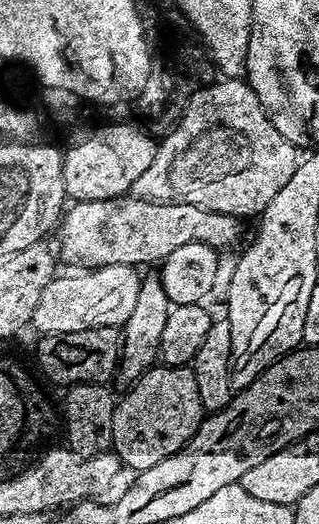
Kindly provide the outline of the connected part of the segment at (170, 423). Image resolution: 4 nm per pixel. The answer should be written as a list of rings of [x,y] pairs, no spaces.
[[[155,366],[149,372],[143,372],[131,388],[134,389],[123,400],[121,397],[114,409],[112,451],[127,469],[134,468],[135,473],[140,473],[156,466],[156,462],[164,462],[164,458],[175,456],[181,448],[185,448],[204,419],[204,409],[200,402],[200,394],[196,390],[194,373],[186,366]]]

